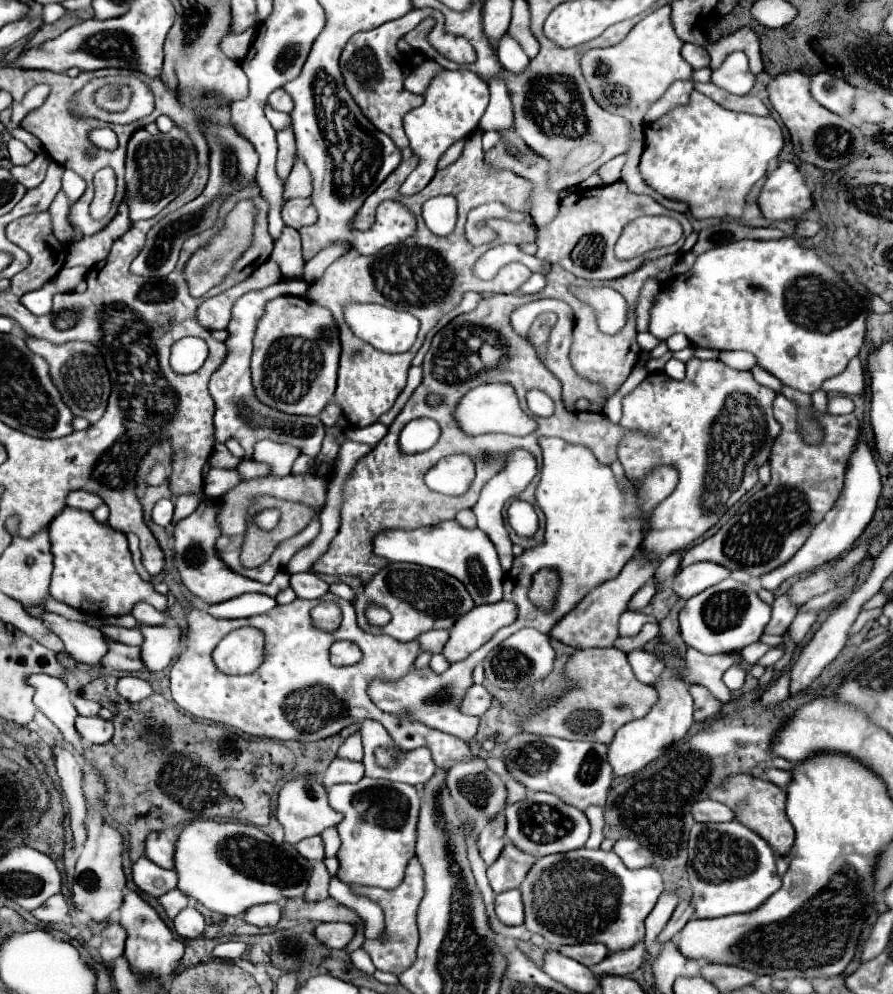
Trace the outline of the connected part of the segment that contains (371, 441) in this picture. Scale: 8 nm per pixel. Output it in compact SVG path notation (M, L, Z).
M375 422L371 426L365 426L365 428L345 428L345 436L349 440L357 440L357 442L367 442L369 446L375 446L383 436L387 434L387 426Z

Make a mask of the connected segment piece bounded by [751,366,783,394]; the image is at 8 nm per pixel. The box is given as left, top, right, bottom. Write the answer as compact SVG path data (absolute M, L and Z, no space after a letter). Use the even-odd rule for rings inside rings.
M755 366L753 370L751 370L751 374L755 376L755 380L759 382L759 384L763 384L763 386L767 386L767 388L771 388L775 394L781 394L781 382L773 376L773 374L769 374L769 372L765 372L763 368L759 368L759 366Z

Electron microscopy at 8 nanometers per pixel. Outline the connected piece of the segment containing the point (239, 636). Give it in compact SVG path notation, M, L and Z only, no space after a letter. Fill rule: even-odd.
M251 626L229 632L215 648L213 660L225 674L251 674L265 658L265 636Z

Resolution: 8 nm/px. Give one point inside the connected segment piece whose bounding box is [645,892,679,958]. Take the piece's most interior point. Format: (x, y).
(656, 921)

